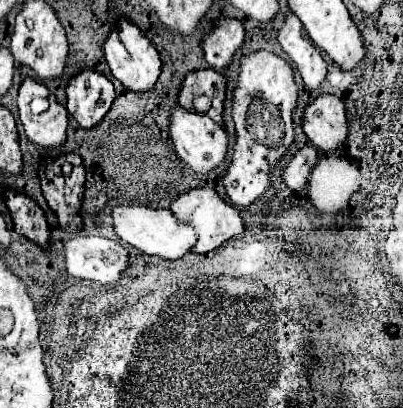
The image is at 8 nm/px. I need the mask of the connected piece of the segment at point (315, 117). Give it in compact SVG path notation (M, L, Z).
M332 94L314 98L302 114L302 132L324 152L334 152L344 144L348 134L344 102Z

